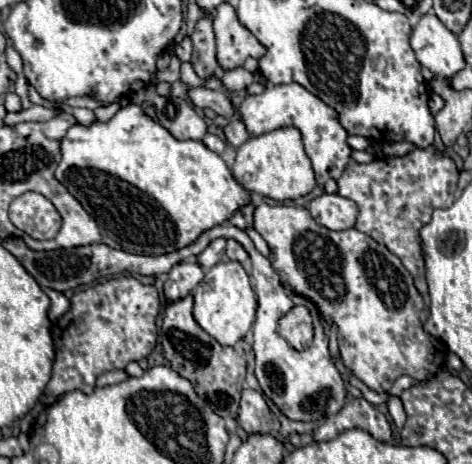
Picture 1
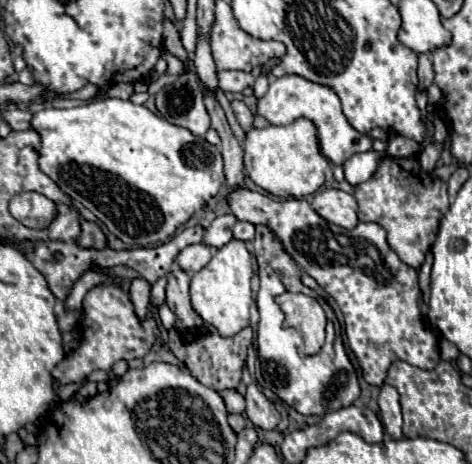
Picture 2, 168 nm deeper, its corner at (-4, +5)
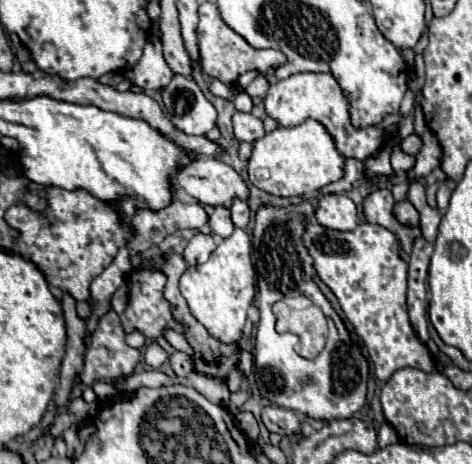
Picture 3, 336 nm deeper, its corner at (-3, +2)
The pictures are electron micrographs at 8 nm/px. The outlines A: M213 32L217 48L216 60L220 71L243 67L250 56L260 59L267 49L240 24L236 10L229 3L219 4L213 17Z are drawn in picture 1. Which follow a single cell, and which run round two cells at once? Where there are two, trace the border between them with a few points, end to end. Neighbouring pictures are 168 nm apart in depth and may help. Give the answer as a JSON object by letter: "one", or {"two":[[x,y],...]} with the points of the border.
{"A":"one"}

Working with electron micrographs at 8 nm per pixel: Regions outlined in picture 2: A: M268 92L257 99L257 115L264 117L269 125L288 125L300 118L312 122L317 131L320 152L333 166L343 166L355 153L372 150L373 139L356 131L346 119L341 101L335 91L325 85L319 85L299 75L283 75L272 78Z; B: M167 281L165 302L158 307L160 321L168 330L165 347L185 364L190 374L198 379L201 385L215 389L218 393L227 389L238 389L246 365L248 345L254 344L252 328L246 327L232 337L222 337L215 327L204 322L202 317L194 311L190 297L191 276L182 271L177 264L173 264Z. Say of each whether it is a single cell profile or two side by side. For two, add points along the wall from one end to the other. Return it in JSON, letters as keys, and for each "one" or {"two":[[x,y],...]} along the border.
{"A":"one","B":{"two":[[165,301],[175,316],[175,320],[168,330]]}}

